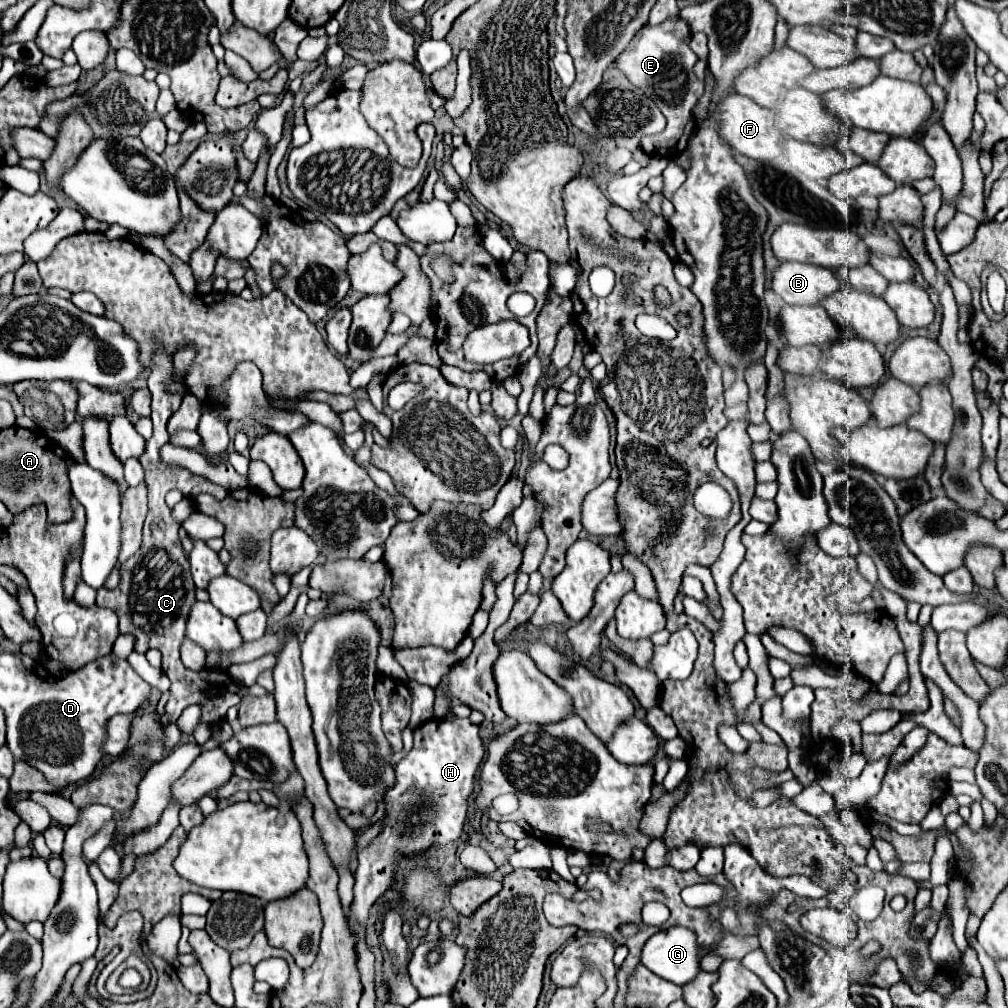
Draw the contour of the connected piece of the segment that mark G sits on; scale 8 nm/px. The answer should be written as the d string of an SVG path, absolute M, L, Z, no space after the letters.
M670 927L652 935L642 949L642 965L682 987L700 973L696 935L688 927Z

